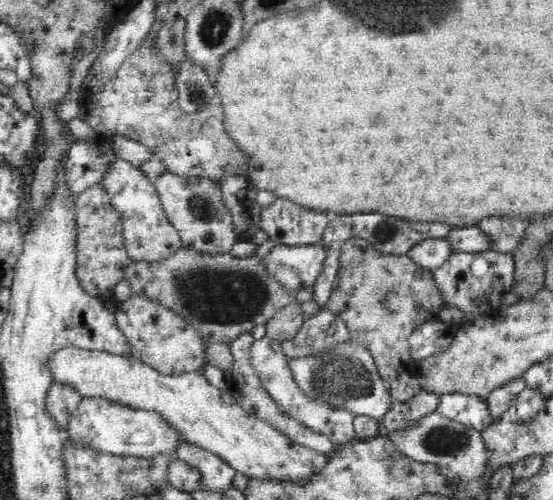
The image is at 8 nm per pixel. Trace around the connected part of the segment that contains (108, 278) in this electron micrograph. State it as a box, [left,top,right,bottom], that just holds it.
[77,183,132,296]

